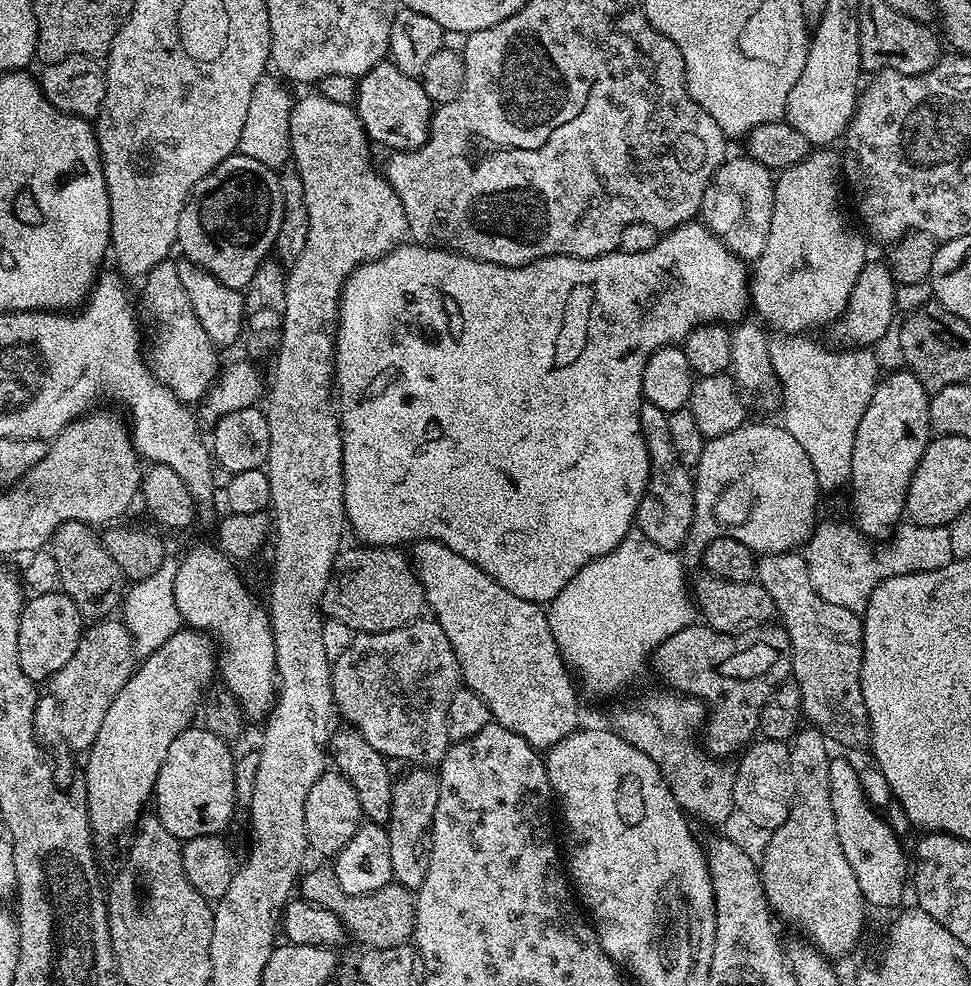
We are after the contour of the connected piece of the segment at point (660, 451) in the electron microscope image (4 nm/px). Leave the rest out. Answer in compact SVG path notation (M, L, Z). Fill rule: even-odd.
M647 402L640 405L640 426L642 438L646 442L646 450L652 474L648 482L648 491L645 492L642 502L636 511L634 521L639 535L645 536L663 548L680 550L685 544L691 520L694 518L694 492L693 477L689 469L685 468L672 452L670 442L670 426L668 413L658 410L658 406Z

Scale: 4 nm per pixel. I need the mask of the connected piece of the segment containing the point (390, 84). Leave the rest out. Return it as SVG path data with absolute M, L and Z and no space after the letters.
M394 63L379 64L359 77L354 107L373 145L381 144L392 152L413 152L428 141L434 111L432 100L417 77L402 74Z

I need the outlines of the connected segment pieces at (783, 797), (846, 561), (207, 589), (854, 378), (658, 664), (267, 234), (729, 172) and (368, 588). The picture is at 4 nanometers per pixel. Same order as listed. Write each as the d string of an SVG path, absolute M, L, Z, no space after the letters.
M760 738L743 751L739 760L732 781L736 809L752 825L771 832L786 820L793 804L794 778L789 766L789 745L782 740Z
M832 520L817 523L805 545L804 557L815 592L830 605L844 606L857 614L864 612L870 594L882 581L904 573L941 569L954 560L947 525L926 527L902 522L893 529L887 540L875 546L856 532L851 523L842 524Z
M215 546L192 548L184 556L184 561L176 564L174 578L174 603L178 606L181 621L189 629L207 634L218 645L218 676L224 679L223 687L234 697L249 721L263 721L272 711L276 699L276 655L272 622L268 618L267 607L256 601L256 596L244 585L242 577L236 573L237 565L229 560L225 552Z
M800 334L771 337L770 362L784 392L782 424L808 454L821 491L828 492L849 483L854 435L873 397L880 370L869 349L828 350L806 338Z
M693 622L653 650L650 668L672 687L669 689L673 693L683 694L693 700L703 700L707 704L708 719L702 729L702 740L704 736L703 743L707 751L716 758L735 757L757 735L762 706L768 701L770 694L774 694L776 687L791 677L792 643L786 629L776 622L735 634L715 632L703 623Z
M237 154L194 186L178 218L178 252L214 274L222 286L244 290L260 264L269 259L281 221L282 186L277 169Z
M749 156L725 159L707 184L700 207L701 221L731 253L746 262L756 261L764 252L775 202L774 185L771 170Z
M375 546L345 547L336 557L332 567L332 577L328 579L326 590L320 599L320 611L328 620L336 620L346 626L353 634L362 632L385 632L411 624L421 619L428 608L428 600L424 596L424 586L416 576L416 569L404 556L399 547L378 548Z

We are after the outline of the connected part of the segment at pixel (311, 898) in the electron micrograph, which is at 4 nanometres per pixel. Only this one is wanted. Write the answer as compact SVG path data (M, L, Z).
M331 867L305 871L298 881L298 892L303 899L335 914L345 929L368 948L389 948L409 943L416 931L416 902L413 893L395 882L382 886L370 894L346 894L338 886L338 878Z

